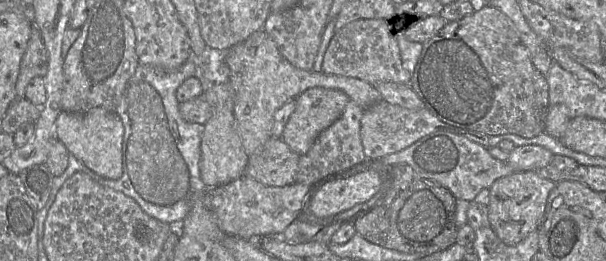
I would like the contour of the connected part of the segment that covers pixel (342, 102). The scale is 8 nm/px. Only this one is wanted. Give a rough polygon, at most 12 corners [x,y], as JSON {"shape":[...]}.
{"shape":[[313,87],[297,96],[281,139],[307,153],[350,98]]}

